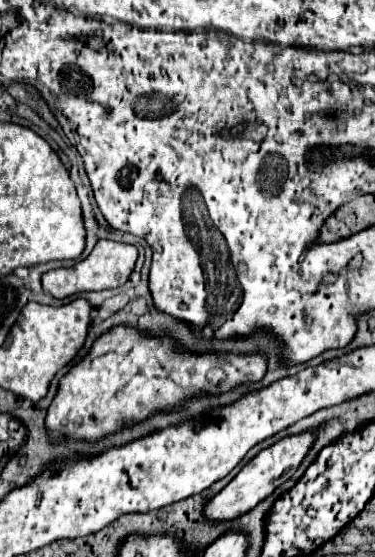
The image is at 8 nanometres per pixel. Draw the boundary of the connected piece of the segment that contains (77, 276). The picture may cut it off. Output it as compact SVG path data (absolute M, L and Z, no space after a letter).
M100 239L86 259L78 261L72 267L60 267L60 269L52 269L44 273L42 287L56 299L66 299L74 293L84 293L84 291L104 291L104 289L120 287L128 281L130 273L134 271L136 259L138 259L138 249L134 245Z

